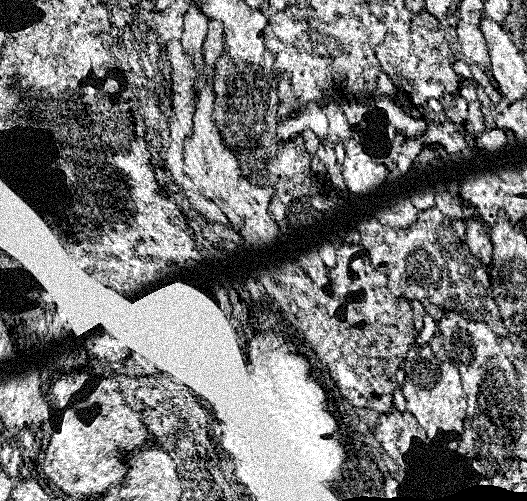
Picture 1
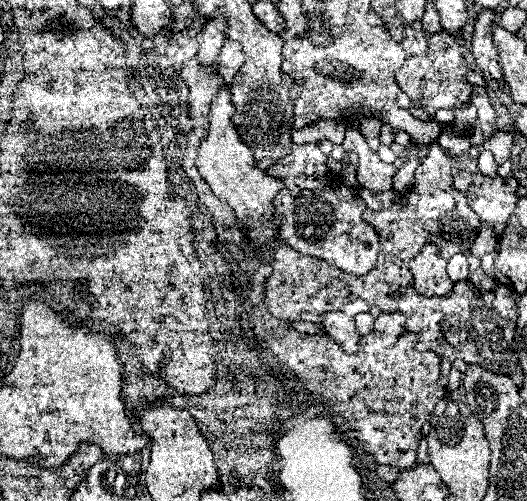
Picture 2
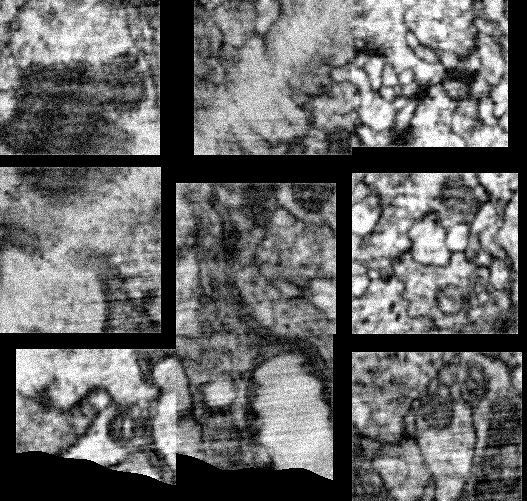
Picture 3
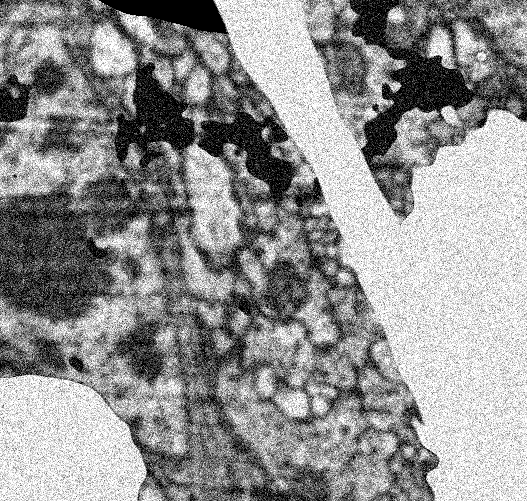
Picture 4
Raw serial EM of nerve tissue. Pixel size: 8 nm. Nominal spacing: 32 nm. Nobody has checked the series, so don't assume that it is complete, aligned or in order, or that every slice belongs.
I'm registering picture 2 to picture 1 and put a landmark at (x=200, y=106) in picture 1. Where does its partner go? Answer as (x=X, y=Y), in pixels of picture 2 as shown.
(x=216, y=115)

